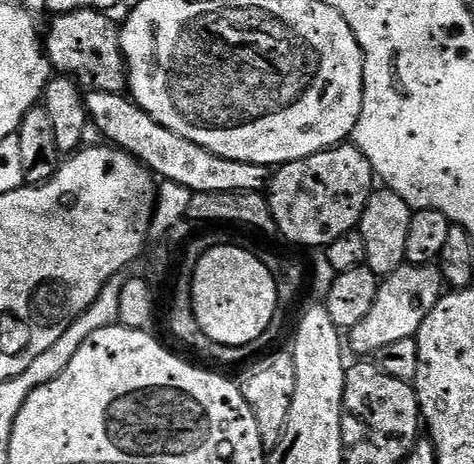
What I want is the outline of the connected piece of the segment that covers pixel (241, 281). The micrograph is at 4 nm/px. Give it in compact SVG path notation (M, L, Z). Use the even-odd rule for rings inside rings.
M234 243L210 249L199 260L193 275L191 294L201 331L205 331L205 335L217 343L236 347L251 347L254 341L258 342L265 327L269 327L269 319L273 319L279 309L277 287L265 263L258 261L250 248L238 249Z

